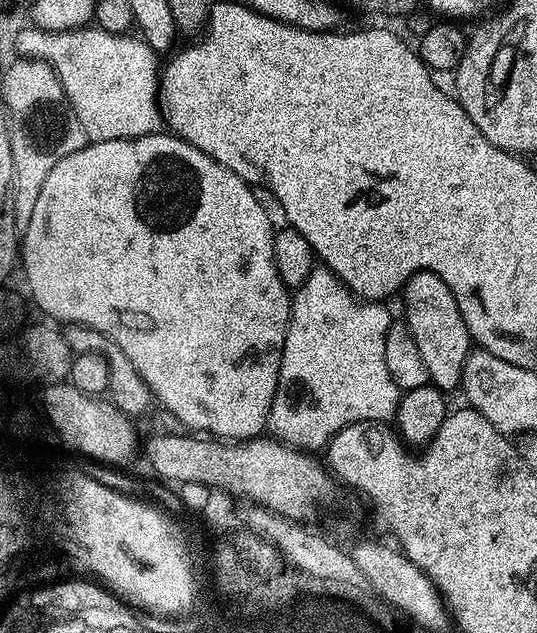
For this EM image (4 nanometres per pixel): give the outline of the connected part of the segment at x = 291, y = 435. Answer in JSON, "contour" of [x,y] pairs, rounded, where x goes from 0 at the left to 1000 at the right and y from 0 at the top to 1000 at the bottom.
{"contour":[[[588,422],[566,450],[549,458],[542,477],[544,496],[497,682],[531,703],[561,712],[590,712],[601,711],[637,675],[676,665],[728,667],[745,641],[749,616],[726,599],[719,580],[719,523],[734,506],[732,496],[723,496],[721,480],[665,469],[609,422]]]}

